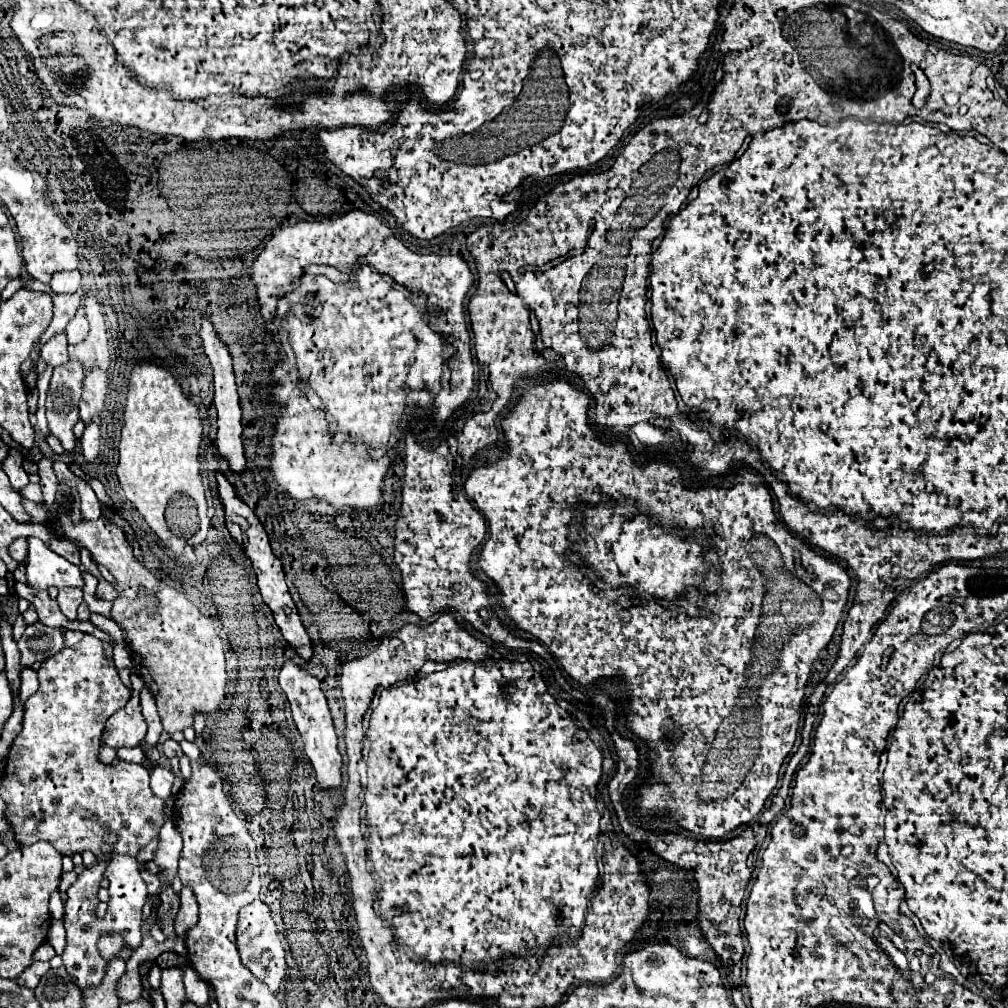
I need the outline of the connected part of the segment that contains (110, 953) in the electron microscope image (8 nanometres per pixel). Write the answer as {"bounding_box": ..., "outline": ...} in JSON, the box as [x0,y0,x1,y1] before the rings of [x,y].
{"bounding_box":[99,936,123,960],"outline":[[[103,936],[99,940],[99,950],[105,960],[111,960],[123,948],[123,940],[119,936]]]}

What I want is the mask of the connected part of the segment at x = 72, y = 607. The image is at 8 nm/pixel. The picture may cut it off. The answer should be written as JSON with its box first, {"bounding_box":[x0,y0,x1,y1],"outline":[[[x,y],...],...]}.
{"bounding_box":[57,588,83,620],"outline":[[[63,588],[63,590],[59,590],[57,604],[59,604],[61,612],[63,612],[69,620],[75,620],[75,618],[77,618],[77,608],[79,608],[81,602],[83,602],[83,592],[81,592],[81,588]]]}

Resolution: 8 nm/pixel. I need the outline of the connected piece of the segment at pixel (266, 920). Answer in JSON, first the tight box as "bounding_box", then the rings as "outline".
{"bounding_box":[237,900,287,992],"outline":[[[255,900],[249,906],[241,908],[237,924],[237,950],[241,954],[241,962],[255,974],[255,978],[265,982],[271,992],[279,992],[279,986],[287,976],[287,960],[285,960],[285,948],[277,934],[275,920],[271,918],[271,910],[265,902]]]}

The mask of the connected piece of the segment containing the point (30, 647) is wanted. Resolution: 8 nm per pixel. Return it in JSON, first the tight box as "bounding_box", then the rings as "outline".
{"bounding_box":[17,622,63,666],"outline":[[[35,622],[27,626],[23,636],[17,642],[21,650],[21,664],[33,666],[33,662],[43,662],[55,652],[59,652],[63,646],[63,632],[57,628],[49,628],[43,622]]]}

